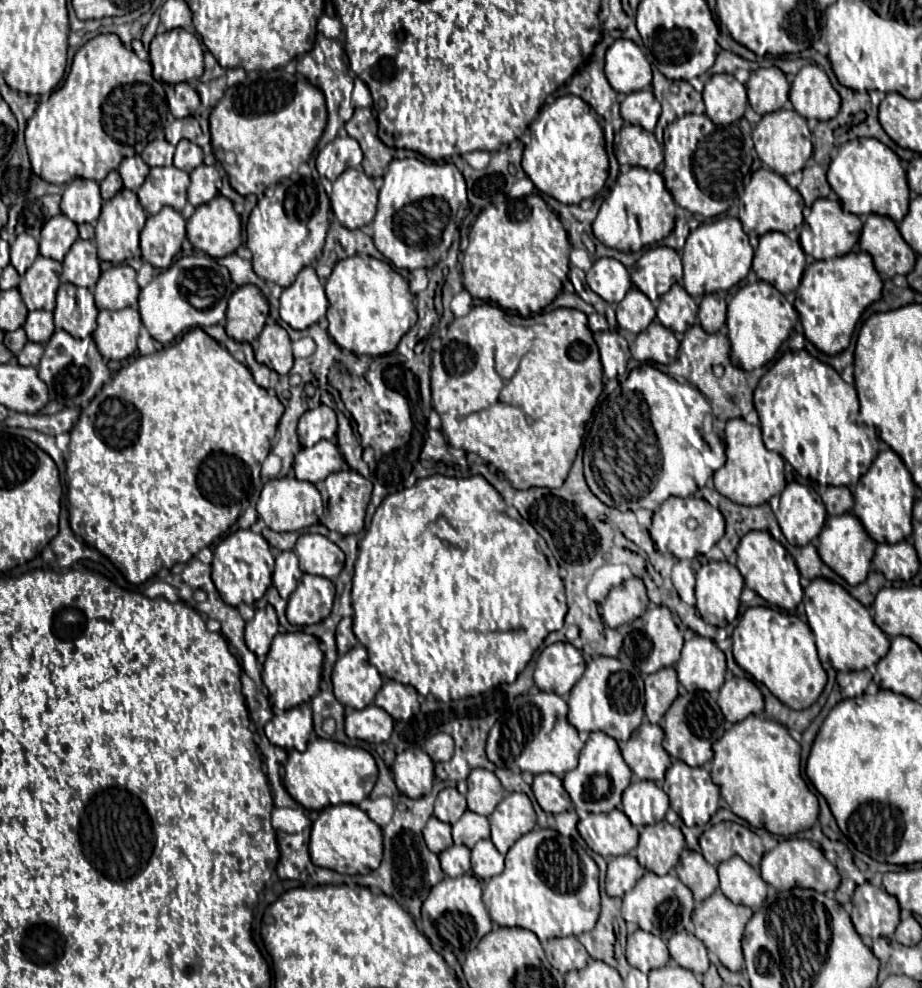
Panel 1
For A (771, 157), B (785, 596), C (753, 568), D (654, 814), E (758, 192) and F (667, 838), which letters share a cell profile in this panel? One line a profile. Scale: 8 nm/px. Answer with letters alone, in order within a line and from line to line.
A
B C
D
E
F

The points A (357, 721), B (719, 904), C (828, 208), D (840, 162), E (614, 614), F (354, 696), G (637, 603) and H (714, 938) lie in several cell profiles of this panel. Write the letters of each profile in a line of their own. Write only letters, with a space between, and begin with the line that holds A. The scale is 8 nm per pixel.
A
B H
C
D
E G
F

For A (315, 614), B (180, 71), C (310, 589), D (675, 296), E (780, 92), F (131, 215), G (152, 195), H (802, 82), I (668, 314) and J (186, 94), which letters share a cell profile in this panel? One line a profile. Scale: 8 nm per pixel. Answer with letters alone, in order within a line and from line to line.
A C
B
D I
E
F
G
H
J

